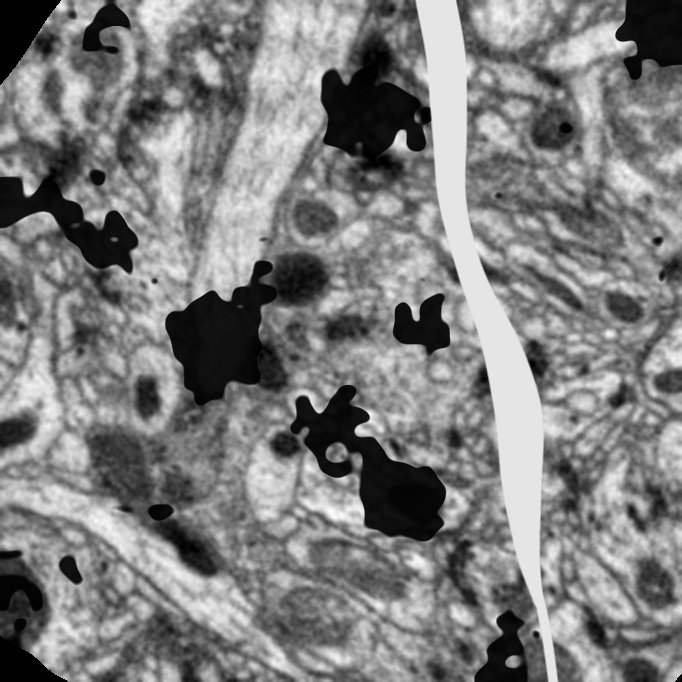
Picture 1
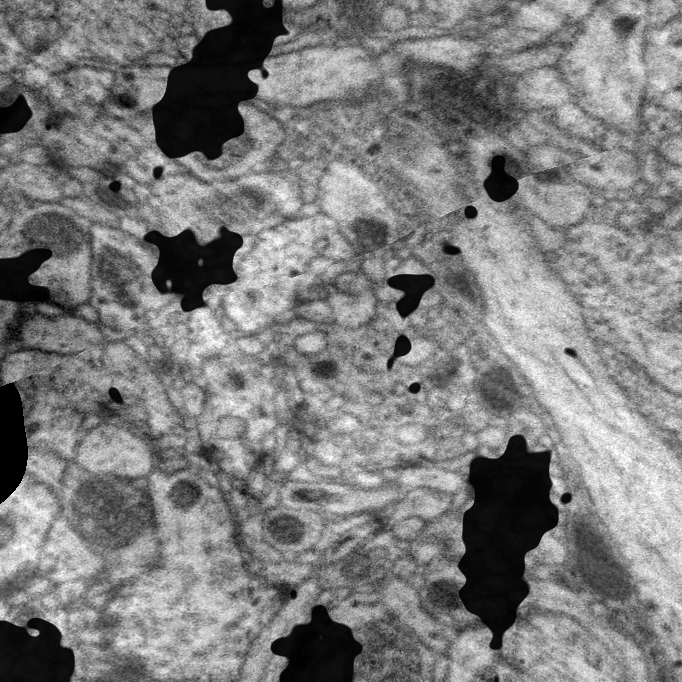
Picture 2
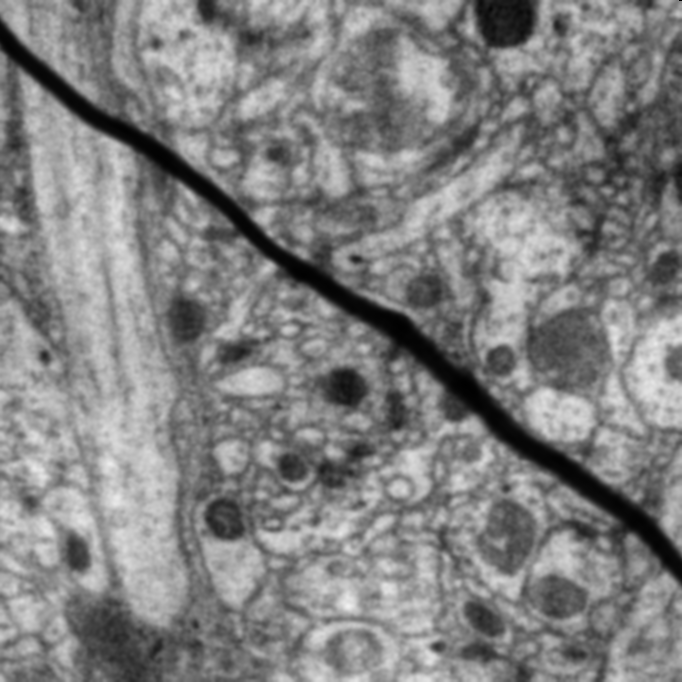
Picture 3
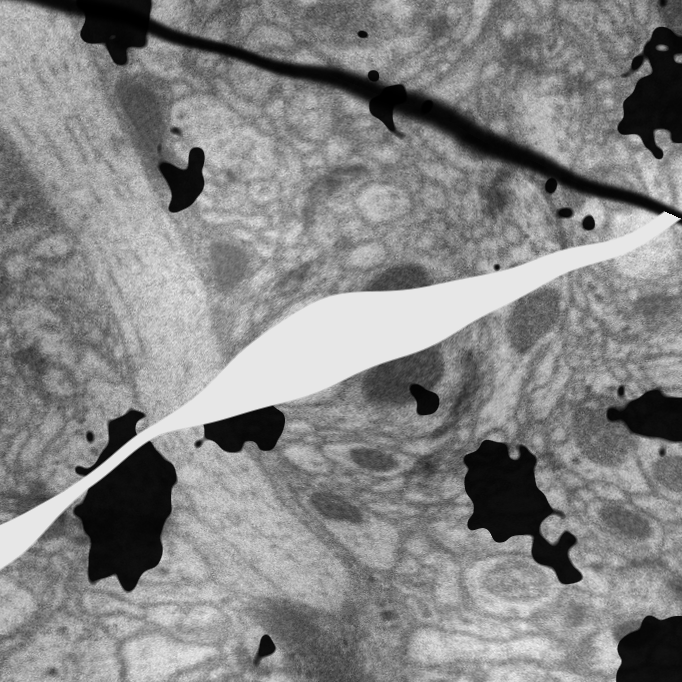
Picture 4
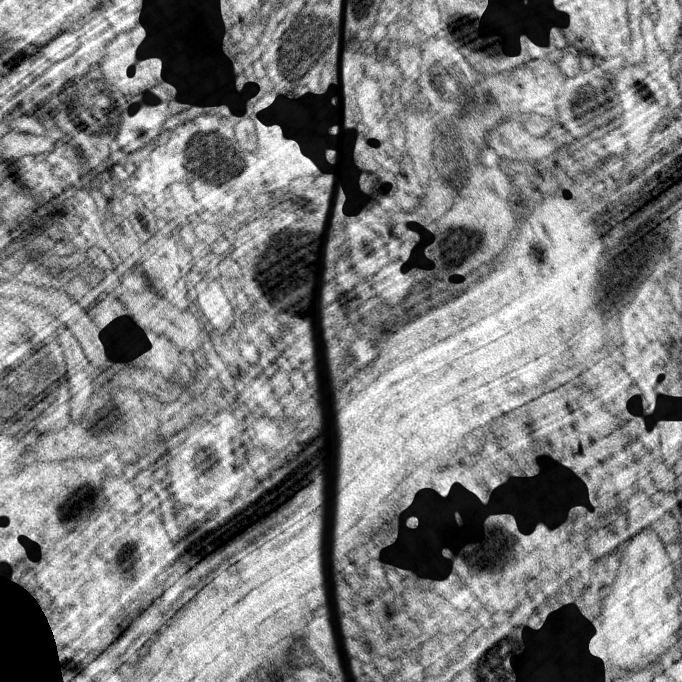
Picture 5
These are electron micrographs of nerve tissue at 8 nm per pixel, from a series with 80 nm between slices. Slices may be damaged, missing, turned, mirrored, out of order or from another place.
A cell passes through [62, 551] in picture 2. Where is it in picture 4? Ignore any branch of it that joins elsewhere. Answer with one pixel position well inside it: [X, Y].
[658, 188]

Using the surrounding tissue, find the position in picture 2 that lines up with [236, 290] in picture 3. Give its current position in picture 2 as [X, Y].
[466, 433]

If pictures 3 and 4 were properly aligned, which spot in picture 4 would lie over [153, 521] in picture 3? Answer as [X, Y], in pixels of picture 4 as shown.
[260, 512]

